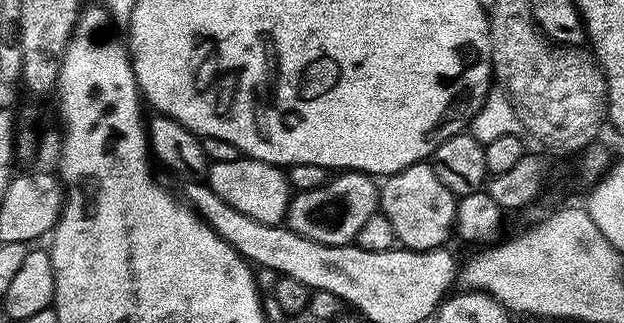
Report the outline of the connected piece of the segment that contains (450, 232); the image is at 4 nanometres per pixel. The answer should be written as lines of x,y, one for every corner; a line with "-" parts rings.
415,163
398,173
387,176
379,184
379,210
394,225
396,242
410,251
432,251
444,247
448,238
453,238
456,225
457,196
452,194
427,163

